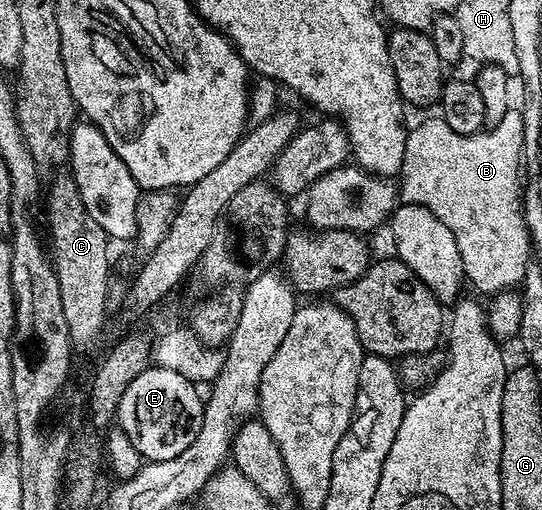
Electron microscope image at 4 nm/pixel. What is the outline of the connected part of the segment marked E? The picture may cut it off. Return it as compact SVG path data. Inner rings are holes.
M145 370L133 378L130 386L126 386L126 392L122 394L116 407L115 423L129 436L134 449L138 450L145 461L178 458L178 454L186 450L190 442L194 442L197 431L202 426L204 404L196 404L196 392L197 389L190 386L188 381L181 380L178 374L163 370Z

